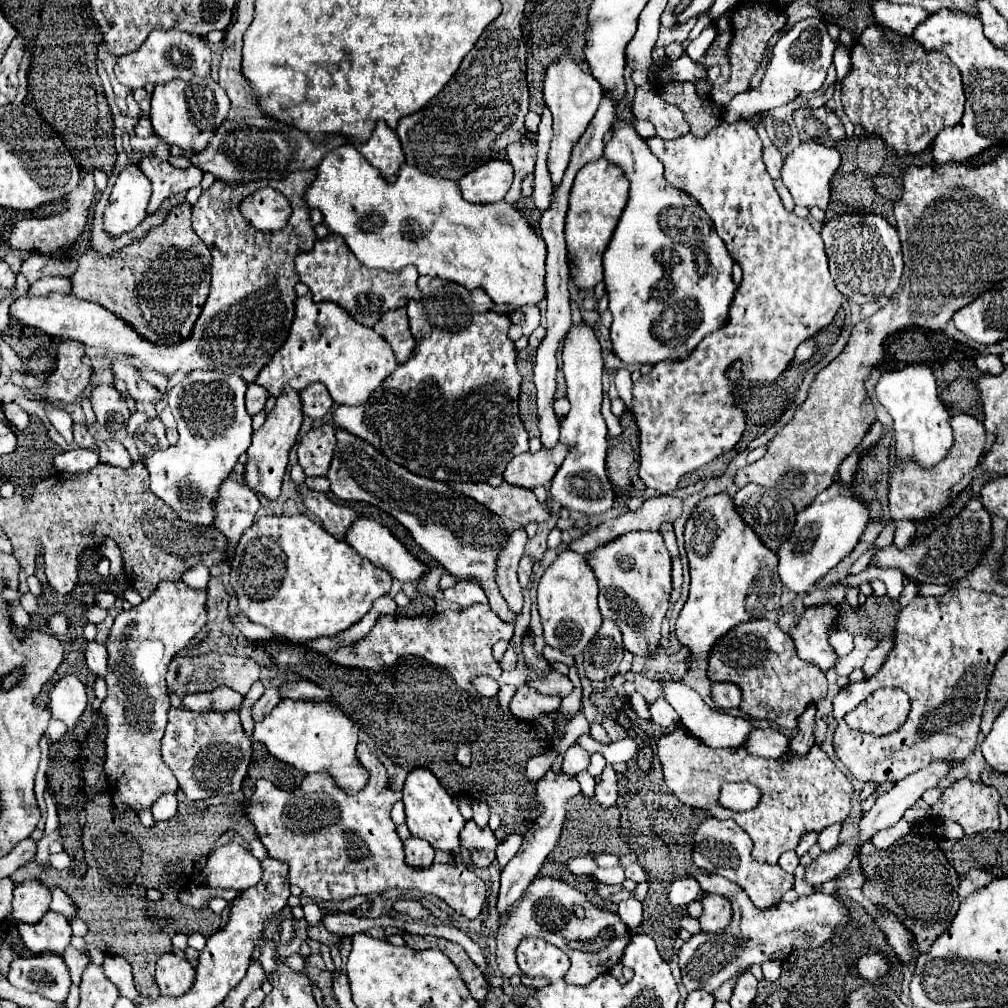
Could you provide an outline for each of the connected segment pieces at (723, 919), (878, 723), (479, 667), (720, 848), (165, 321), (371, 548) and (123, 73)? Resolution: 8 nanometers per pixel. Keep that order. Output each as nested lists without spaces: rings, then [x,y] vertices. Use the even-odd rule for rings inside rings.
[[[706,895],[702,899],[702,915],[698,917],[700,921],[700,929],[706,933],[716,933],[722,931],[730,925],[732,919],[732,907],[728,905],[728,901],[720,895]]]
[[[878,689],[864,699],[844,721],[862,733],[886,735],[896,731],[910,713],[908,695],[902,689]]]
[[[470,605],[462,611],[448,610],[420,617],[404,617],[394,613],[384,615],[378,621],[378,629],[384,635],[376,635],[374,625],[374,629],[364,639],[348,647],[330,649],[328,653],[324,653],[324,657],[340,667],[370,671],[394,667],[400,659],[406,657],[422,657],[430,665],[446,669],[452,679],[468,693],[470,699],[480,699],[480,695],[472,687],[472,681],[478,675],[488,675],[492,679],[498,679],[502,675],[500,665],[492,657],[492,647],[498,639],[510,639],[514,635],[514,627],[515,623],[506,623],[496,613],[492,613],[490,605]]]
[[[706,819],[698,825],[694,833],[694,849],[692,849],[692,861],[696,867],[720,875],[728,881],[734,881],[758,909],[768,909],[780,903],[782,895],[792,889],[794,875],[784,873],[778,865],[770,863],[758,863],[752,859],[752,839],[736,827],[734,821],[718,821],[718,819]]]
[[[182,203],[178,207],[174,207],[174,211],[166,217],[166,221],[152,229],[146,237],[142,237],[140,241],[134,241],[130,245],[126,245],[124,249],[116,251],[110,257],[96,257],[96,251],[88,249],[82,253],[82,257],[78,259],[78,269],[76,273],[70,277],[72,281],[72,293],[76,293],[76,297],[92,301],[102,305],[104,309],[108,309],[110,313],[114,313],[116,317],[120,317],[122,321],[126,321],[130,327],[134,327],[146,341],[150,343],[178,343],[190,337],[192,327],[202,311],[202,305],[208,299],[208,291],[210,291],[210,249],[204,245],[204,241],[194,233],[192,223],[190,223],[190,205]]]
[[[356,519],[350,527],[348,527],[348,533],[344,535],[344,541],[352,547],[352,549],[356,549],[356,553],[360,555],[360,557],[366,557],[370,563],[374,563],[374,565],[378,565],[378,567],[382,567],[382,569],[386,569],[394,579],[398,579],[398,581],[418,581],[422,575],[426,575],[428,573],[428,567],[424,565],[424,563],[420,563],[418,559],[414,559],[410,553],[408,553],[408,549],[384,527],[384,525],[380,525],[380,523],[376,523],[376,521],[372,521],[372,519]]]
[[[152,29],[146,41],[130,55],[122,55],[114,67],[116,79],[130,87],[140,89],[146,83],[166,83],[172,79],[188,81],[192,75],[210,77],[210,47],[206,39],[178,29]]]

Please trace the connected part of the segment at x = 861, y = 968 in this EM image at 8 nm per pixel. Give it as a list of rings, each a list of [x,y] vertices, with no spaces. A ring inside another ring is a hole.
[[[868,953],[858,959],[858,973],[862,979],[866,979],[870,983],[876,983],[884,975],[888,975],[888,971],[890,971],[890,967],[880,953]]]

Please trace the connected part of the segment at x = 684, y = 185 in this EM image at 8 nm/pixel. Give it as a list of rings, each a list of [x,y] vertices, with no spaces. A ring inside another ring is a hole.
[[[722,121],[716,129],[712,129],[712,133],[708,133],[704,139],[698,139],[694,137],[692,133],[676,139],[676,141],[664,141],[660,137],[652,137],[648,139],[648,147],[652,149],[652,153],[664,163],[664,177],[668,179],[668,183],[672,183],[674,187],[686,191],[690,197],[694,197],[700,207],[708,213],[708,217],[712,219],[714,223],[714,229],[716,233],[720,235],[720,239],[726,243],[728,247],[728,253],[732,255],[732,259],[742,267],[742,283],[740,287],[736,289],[734,293],[734,299],[730,303],[730,311],[728,311],[728,321],[724,327],[720,327],[718,331],[710,333],[708,337],[704,337],[700,341],[700,345],[694,349],[694,353],[688,355],[688,359],[684,361],[666,361],[666,363],[656,363],[652,367],[652,371],[648,375],[642,375],[634,387],[632,387],[632,413],[636,417],[636,423],[638,423],[638,429],[640,429],[640,479],[650,487],[650,489],[656,489],[660,493],[672,493],[680,481],[682,475],[690,473],[690,471],[696,471],[698,467],[710,463],[714,457],[734,449],[734,445],[740,441],[742,433],[744,433],[744,425],[746,425],[746,417],[744,417],[744,411],[740,407],[742,403],[742,397],[738,401],[738,395],[742,393],[736,393],[738,389],[742,389],[744,385],[754,385],[754,383],[772,383],[778,379],[778,375],[790,365],[790,361],[794,359],[794,349],[814,337],[818,331],[822,331],[824,327],[828,327],[836,315],[836,311],[840,309],[842,305],[842,293],[836,289],[832,277],[830,277],[830,271],[828,271],[828,259],[826,259],[826,253],[824,253],[824,247],[822,247],[822,239],[820,239],[820,233],[812,229],[812,225],[808,223],[808,219],[800,219],[796,217],[794,213],[788,213],[778,197],[778,191],[774,189],[774,181],[772,177],[768,175],[764,163],[762,163],[762,141],[756,133],[756,129],[752,125],[748,125],[746,121],[736,121],[736,123],[728,123],[728,121]]]

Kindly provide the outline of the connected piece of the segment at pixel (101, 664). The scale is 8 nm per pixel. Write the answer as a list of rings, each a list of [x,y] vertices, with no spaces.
[[[92,641],[86,645],[86,651],[84,651],[84,657],[86,657],[86,663],[88,667],[92,669],[92,673],[96,673],[98,677],[106,677],[106,661],[108,661],[108,653],[106,653],[106,647]]]

